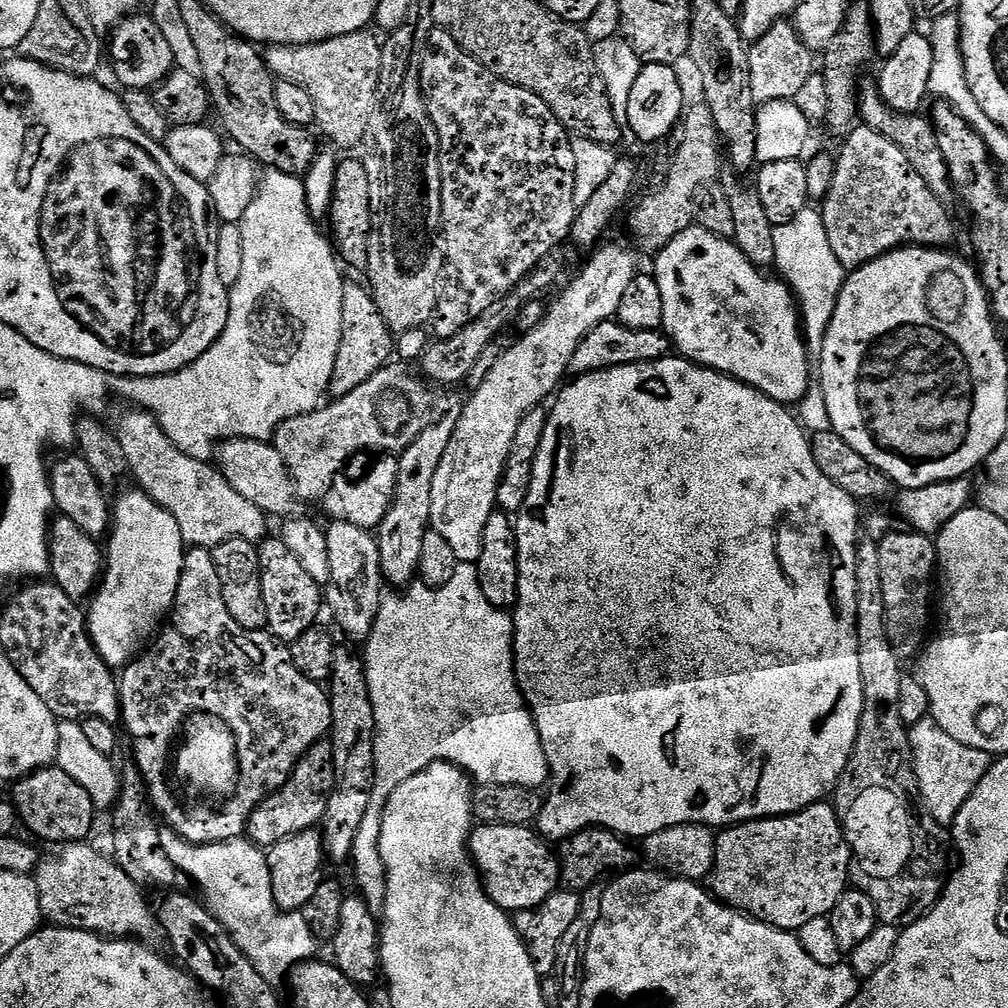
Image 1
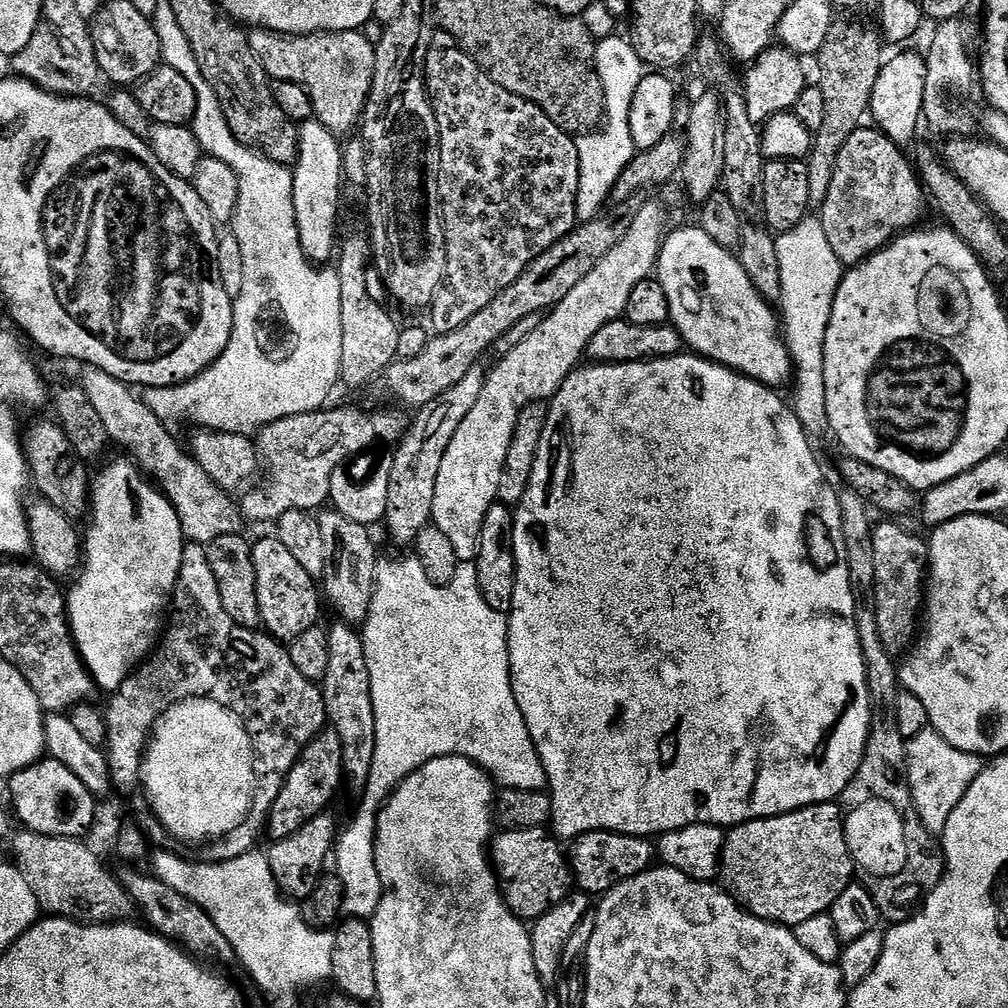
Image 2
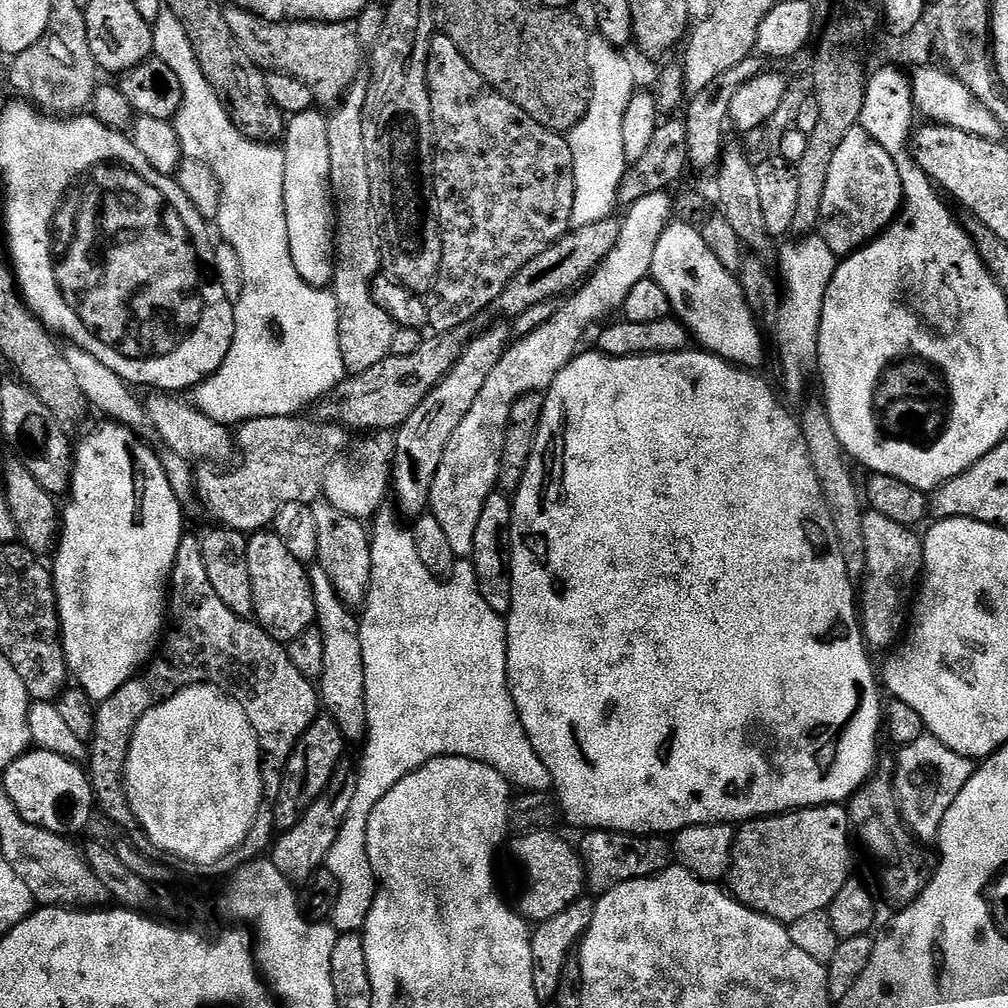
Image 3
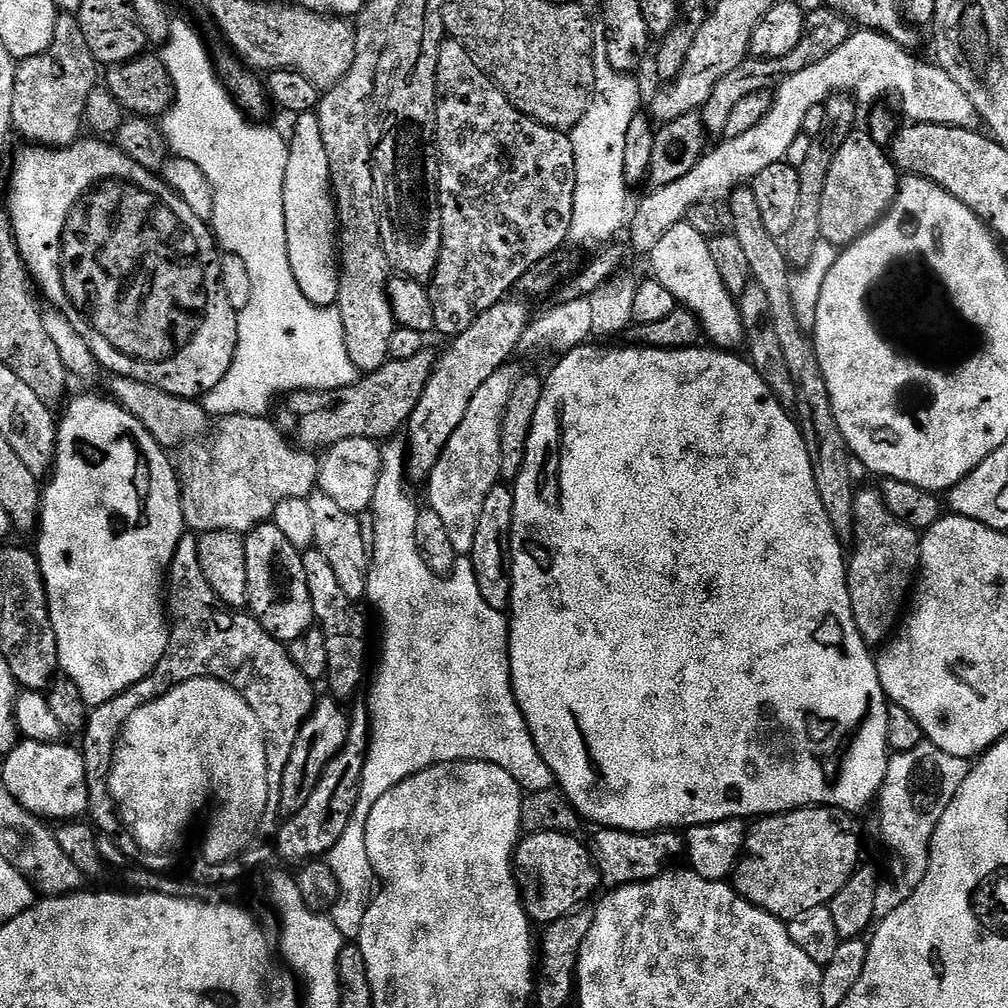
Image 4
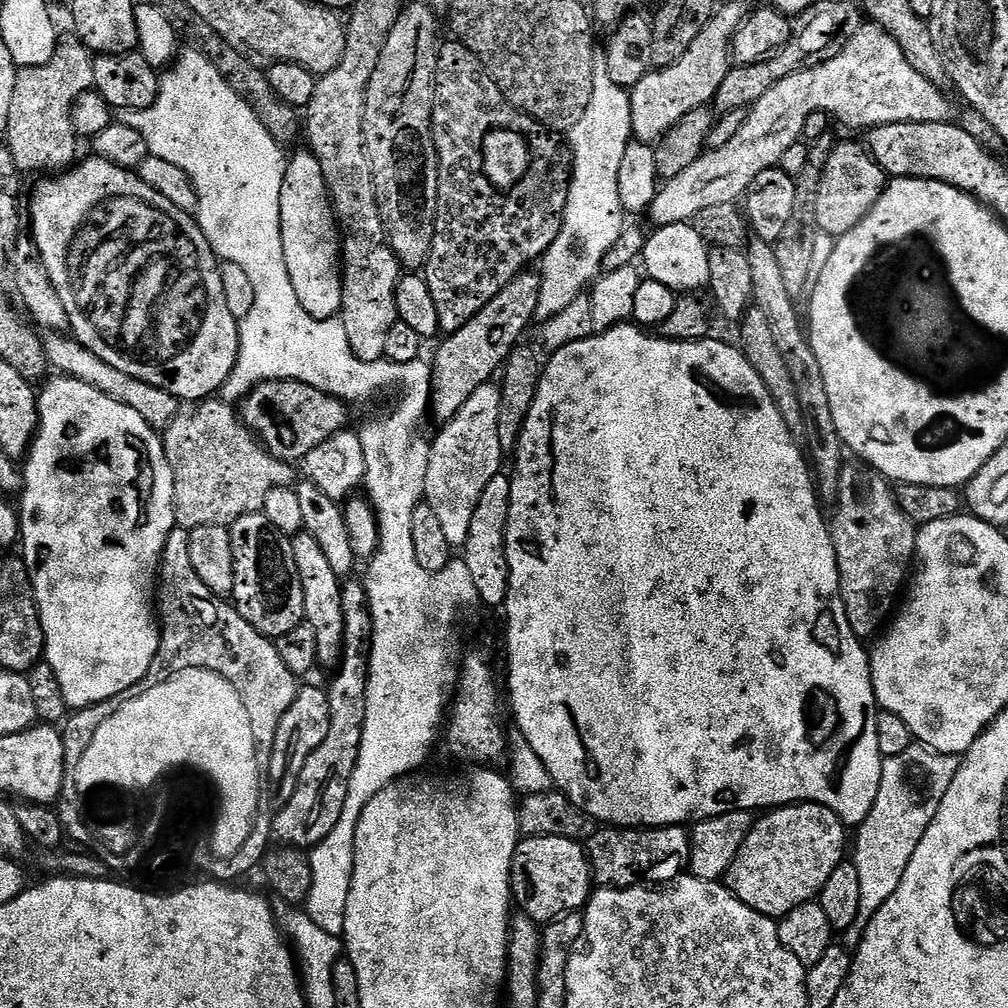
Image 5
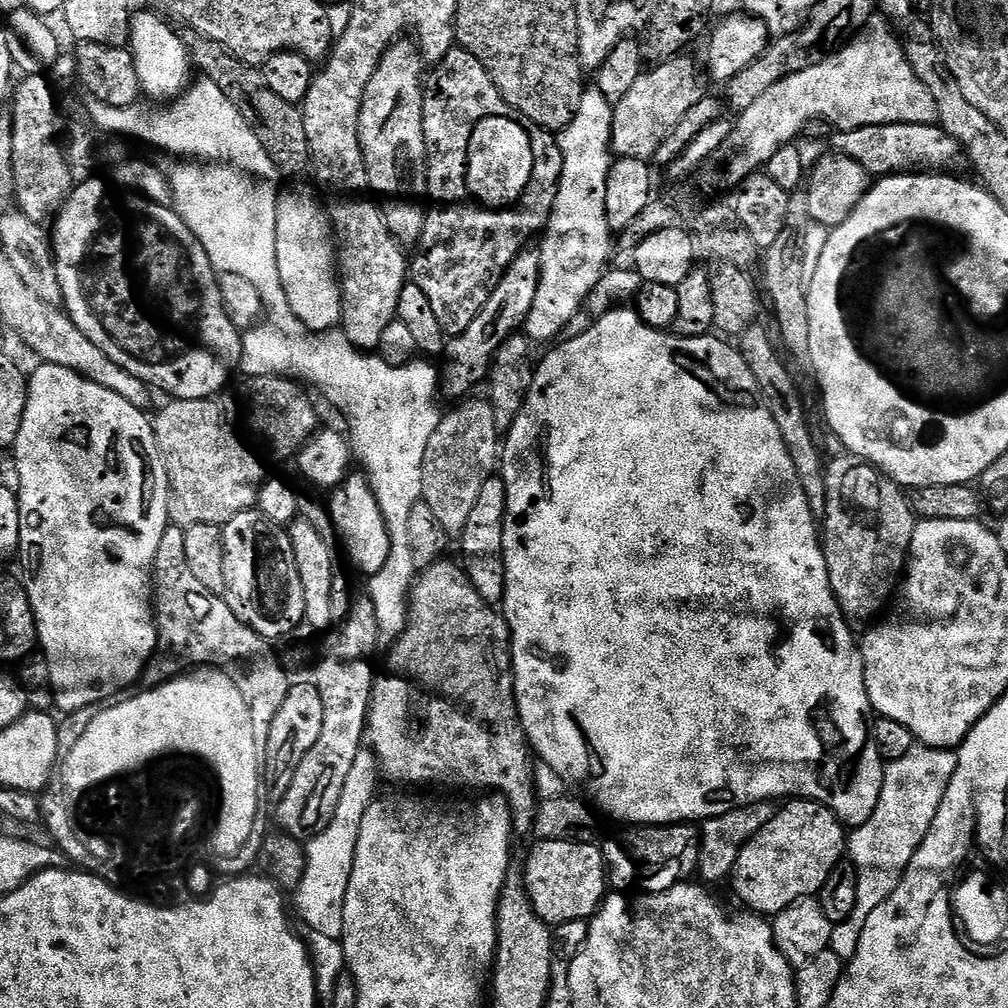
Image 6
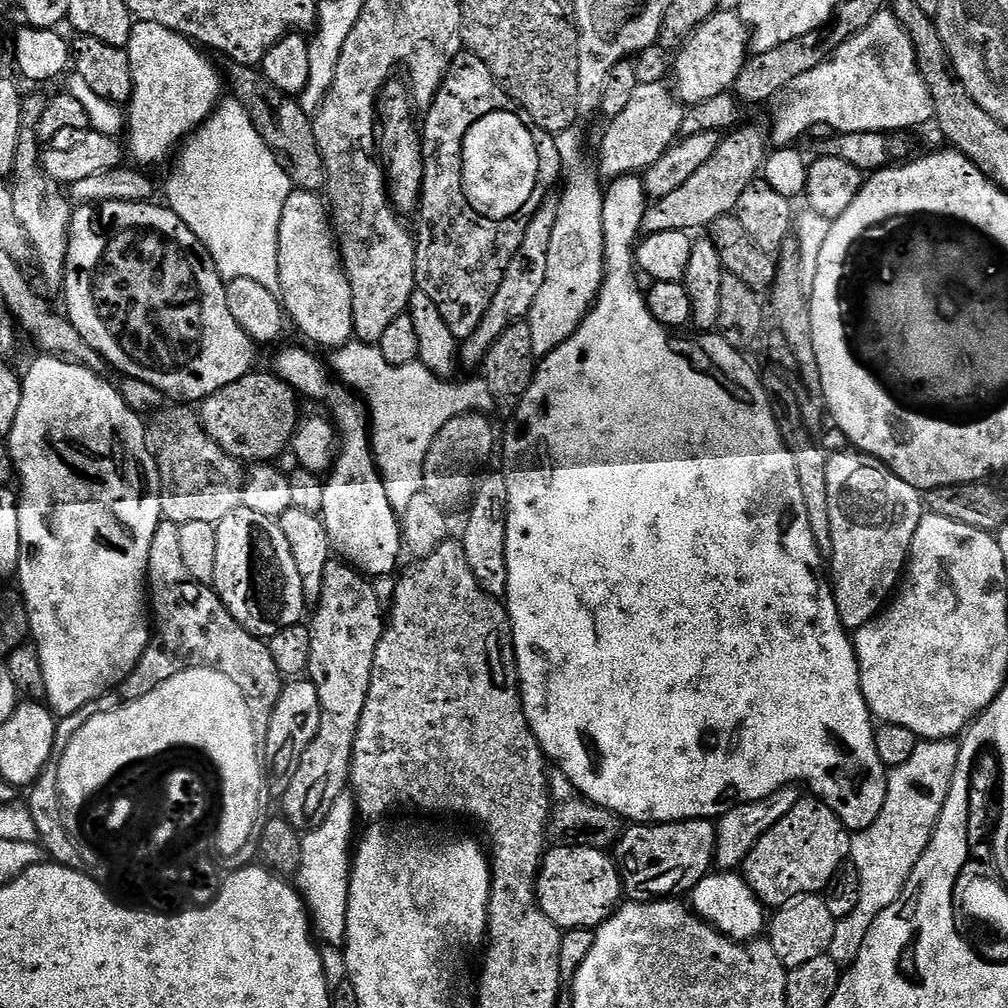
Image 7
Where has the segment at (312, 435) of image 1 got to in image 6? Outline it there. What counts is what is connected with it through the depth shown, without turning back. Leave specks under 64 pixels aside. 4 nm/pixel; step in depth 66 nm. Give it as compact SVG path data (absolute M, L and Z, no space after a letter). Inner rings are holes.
M173 399L154 416L156 451L164 459L168 475L168 519L177 528L186 529L195 524L227 524L230 518L249 511L257 503L260 485L266 479L265 461L251 447L235 444L224 433L219 418L212 413L212 403L211 399Z

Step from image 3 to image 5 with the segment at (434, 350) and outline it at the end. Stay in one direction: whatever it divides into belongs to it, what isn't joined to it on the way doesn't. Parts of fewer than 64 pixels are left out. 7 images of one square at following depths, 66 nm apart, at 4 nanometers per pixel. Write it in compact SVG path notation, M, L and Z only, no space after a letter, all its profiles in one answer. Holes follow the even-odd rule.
M267 380L244 397L238 411L245 426L256 433L268 452L289 462L303 461L314 446L322 446L322 442L349 427L350 408L345 401L297 380Z

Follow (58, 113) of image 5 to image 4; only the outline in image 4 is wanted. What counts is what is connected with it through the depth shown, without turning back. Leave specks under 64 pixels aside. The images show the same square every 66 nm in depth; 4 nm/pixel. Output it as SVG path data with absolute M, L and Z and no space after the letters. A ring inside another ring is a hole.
M60 14L54 26L53 42L44 53L19 61L14 78L12 127L25 136L25 141L45 148L67 148L81 139L84 111L90 94L98 87L98 62L86 46L79 19Z

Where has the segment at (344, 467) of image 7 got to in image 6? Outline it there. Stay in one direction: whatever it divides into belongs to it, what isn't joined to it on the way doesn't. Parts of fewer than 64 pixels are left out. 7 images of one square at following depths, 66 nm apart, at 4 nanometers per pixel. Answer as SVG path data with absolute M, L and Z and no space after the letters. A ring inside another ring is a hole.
M349 475L348 479L335 489L330 496L330 511L332 513L332 526L335 535L340 535L340 540L344 543L344 552L348 555L348 560L360 572L365 572L365 577L371 578L386 566L386 558L390 558L390 546L392 536L386 530L386 522L382 518L382 510L378 510L378 498L374 498L372 481L367 475Z

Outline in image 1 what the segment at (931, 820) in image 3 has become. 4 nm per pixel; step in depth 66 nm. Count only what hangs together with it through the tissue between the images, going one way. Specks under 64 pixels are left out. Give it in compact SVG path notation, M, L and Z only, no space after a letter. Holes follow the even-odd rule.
M931 718L911 725L908 737L922 807L937 824L951 825L982 782L984 775L992 769L993 757L982 750L974 750L974 746L962 746L958 738L950 738L950 734L946 734L946 730Z

